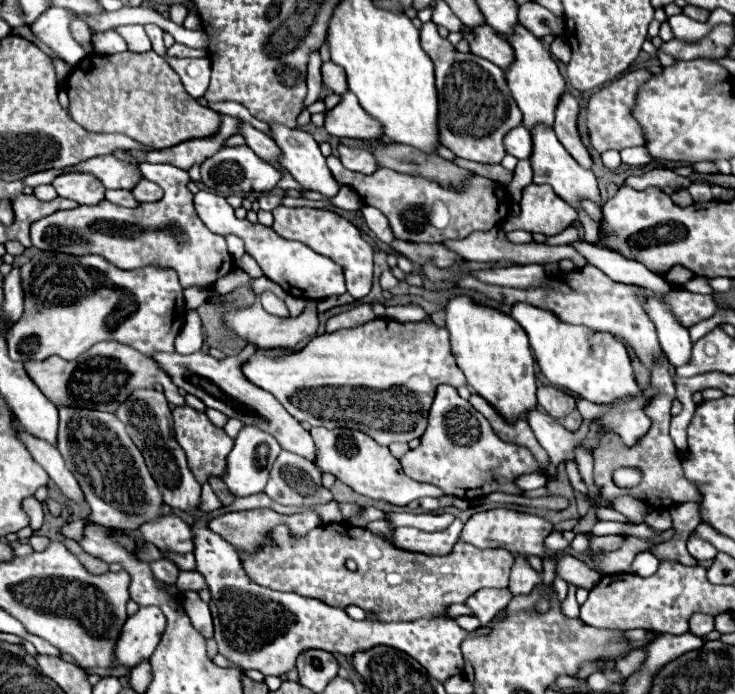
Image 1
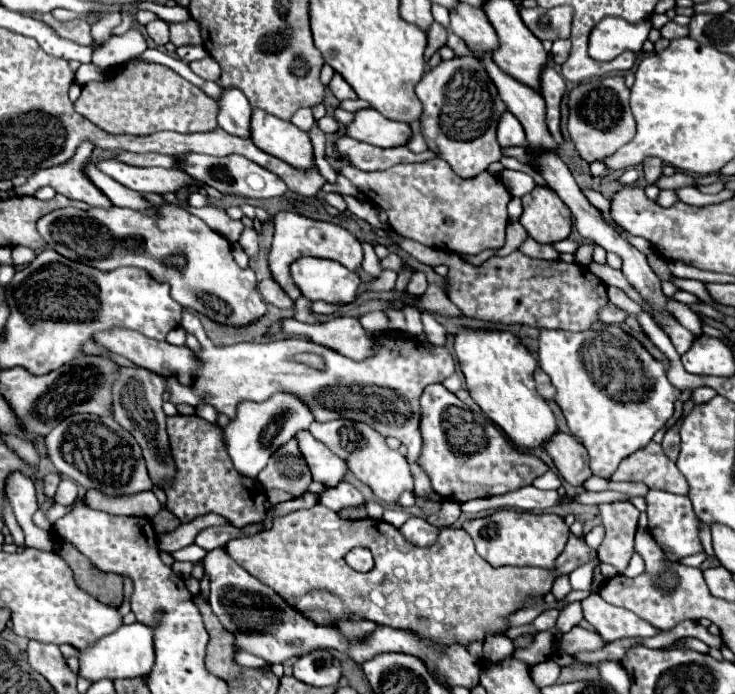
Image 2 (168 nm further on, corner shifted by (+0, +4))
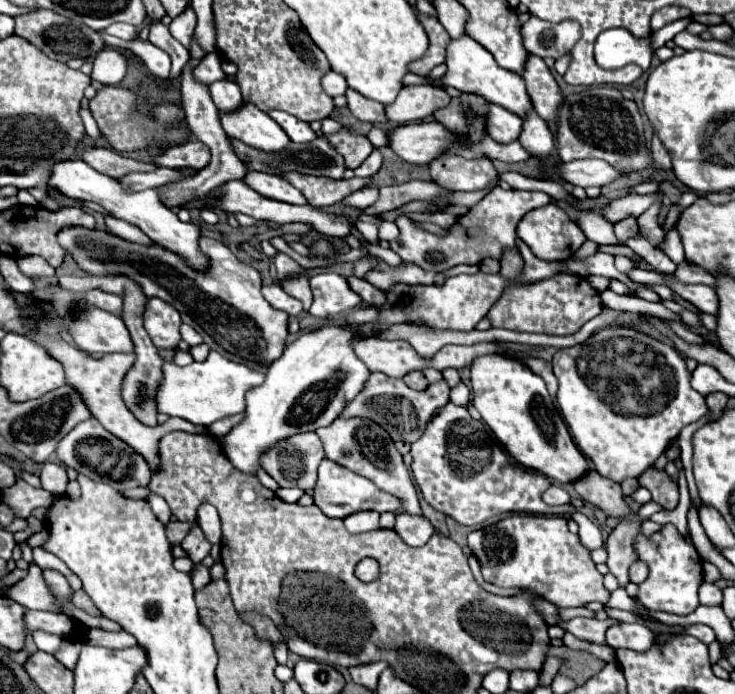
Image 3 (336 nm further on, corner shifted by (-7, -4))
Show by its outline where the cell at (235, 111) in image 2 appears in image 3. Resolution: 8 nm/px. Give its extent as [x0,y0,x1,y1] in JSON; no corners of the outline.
[209,80,243,112]

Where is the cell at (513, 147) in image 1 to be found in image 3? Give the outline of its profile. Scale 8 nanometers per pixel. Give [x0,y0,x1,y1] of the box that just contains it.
[485,104,523,144]

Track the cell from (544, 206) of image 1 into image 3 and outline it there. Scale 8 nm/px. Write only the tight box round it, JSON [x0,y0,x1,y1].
[517,204,587,260]

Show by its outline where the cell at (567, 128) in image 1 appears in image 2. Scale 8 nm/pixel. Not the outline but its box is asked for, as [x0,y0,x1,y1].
[542,66,566,144]

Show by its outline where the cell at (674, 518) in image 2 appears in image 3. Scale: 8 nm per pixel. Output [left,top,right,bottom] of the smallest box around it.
[633,524,703,616]

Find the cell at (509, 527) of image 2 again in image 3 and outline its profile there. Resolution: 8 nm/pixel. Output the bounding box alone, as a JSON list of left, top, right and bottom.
[467,514,609,608]

